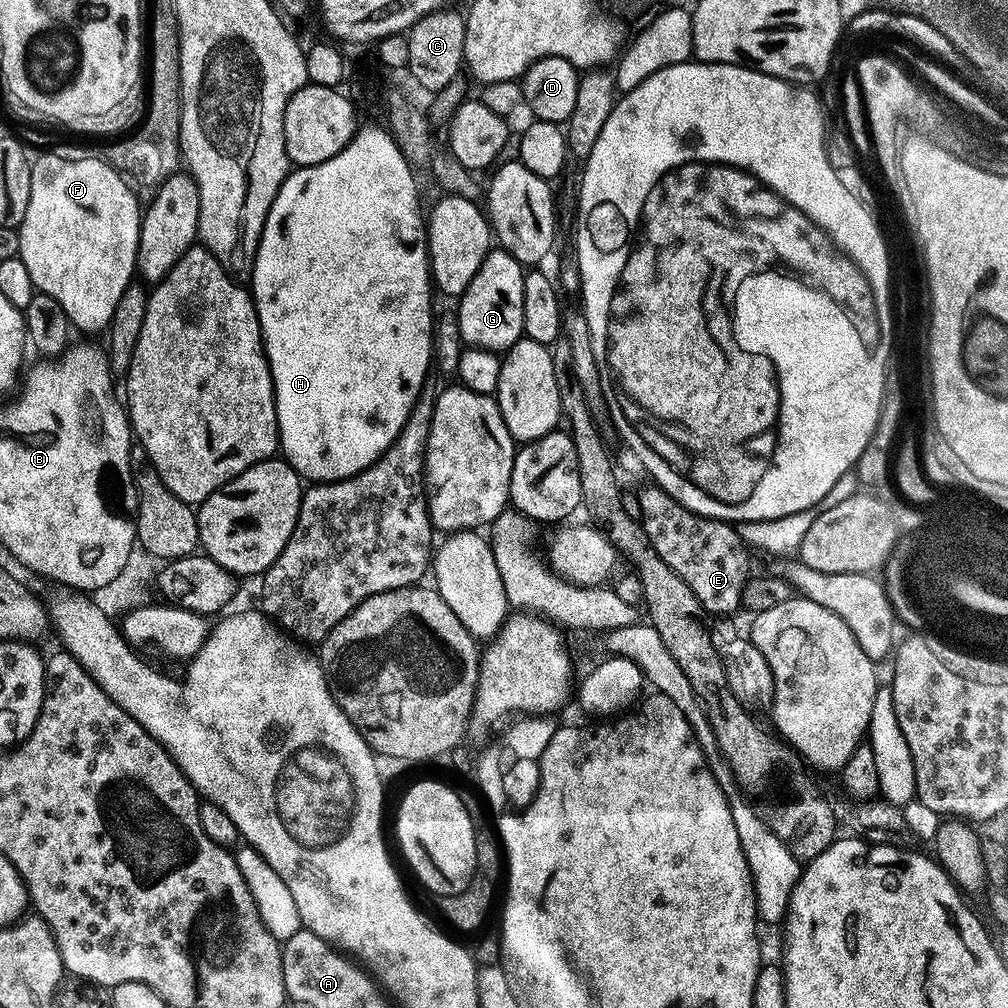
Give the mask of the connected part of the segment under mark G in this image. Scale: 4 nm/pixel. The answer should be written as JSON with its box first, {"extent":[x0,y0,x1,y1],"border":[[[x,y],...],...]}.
{"extent":[459,252,525,352],"border":[[[508,252],[489,253],[474,282],[461,299],[459,333],[463,341],[491,352],[504,352],[521,339],[524,331],[525,271]]]}

